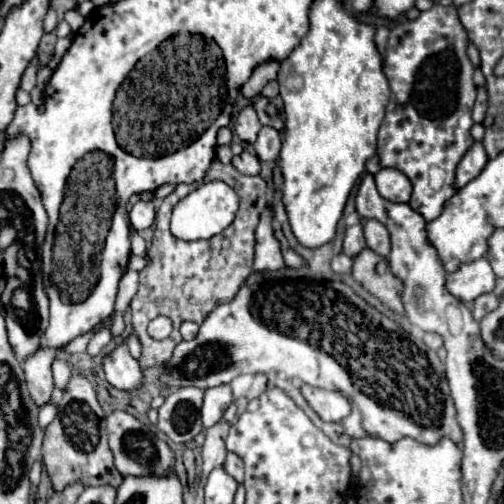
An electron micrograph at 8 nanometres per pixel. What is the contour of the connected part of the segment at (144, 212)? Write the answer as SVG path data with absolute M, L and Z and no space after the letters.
M139 201L133 205L133 209L129 211L129 217L131 217L131 225L141 231L141 229L147 229L153 225L155 221L155 207L151 201Z

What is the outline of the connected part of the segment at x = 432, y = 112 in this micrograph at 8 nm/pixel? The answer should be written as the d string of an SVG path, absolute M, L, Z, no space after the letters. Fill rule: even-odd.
M435 3L429 11L423 11L413 21L403 21L395 25L389 33L389 43L385 51L385 75L391 83L391 99L385 111L385 119L379 129L377 155L381 167L397 169L409 177L413 183L413 197L409 201L411 209L419 211L427 221L435 219L443 211L443 203L455 193L453 177L455 167L461 161L463 153L471 147L473 137L469 129L473 125L471 109L475 103L475 83L473 83L473 65L465 53L467 33L457 19L457 9L453 5L443 7ZM437 167L443 169L443 185L433 189L429 183L429 171Z

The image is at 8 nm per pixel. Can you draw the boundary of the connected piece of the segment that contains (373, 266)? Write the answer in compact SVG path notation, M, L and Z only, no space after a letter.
M363 249L353 259L353 279L361 283L371 295L375 295L385 307L395 313L403 313L401 307L401 281L391 273L385 257L371 249Z

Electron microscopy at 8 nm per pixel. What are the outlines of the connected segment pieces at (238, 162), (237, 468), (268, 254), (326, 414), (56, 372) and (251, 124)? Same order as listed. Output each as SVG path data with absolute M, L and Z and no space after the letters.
M247 149L241 155L233 157L233 167L245 175L259 175L259 159Z
M227 453L227 459L225 459L223 467L225 467L225 471L227 471L229 475L235 477L237 483L243 483L243 459L241 459L239 455Z
M265 207L261 213L261 221L255 229L255 271L273 271L285 267L281 245L273 235L273 209Z
M301 385L301 395L307 399L311 409L323 421L341 421L345 415L349 415L349 401L335 391L325 391L325 389L317 389L311 385Z
M55 359L52 364L52 374L54 386L59 389L65 389L69 381L69 363L65 359Z
M247 105L247 107L243 107L243 109L239 111L239 117L237 117L237 121L235 121L235 131L237 131L237 135L239 135L243 141L253 143L253 141L257 139L257 133L259 133L261 127L263 127L263 125L259 123L259 117L257 117L253 105Z

